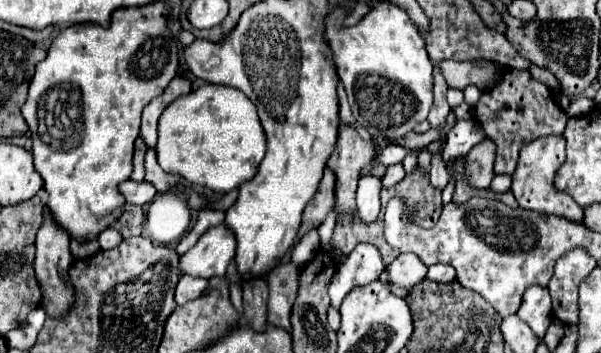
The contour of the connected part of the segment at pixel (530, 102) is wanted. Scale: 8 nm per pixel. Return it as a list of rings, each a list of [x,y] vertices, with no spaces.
[[[506,70],[494,88],[482,92],[476,104],[476,120],[486,130],[488,138],[496,142],[496,174],[514,174],[520,148],[540,136],[562,134],[568,116],[558,108],[550,88],[534,80],[530,70]]]

